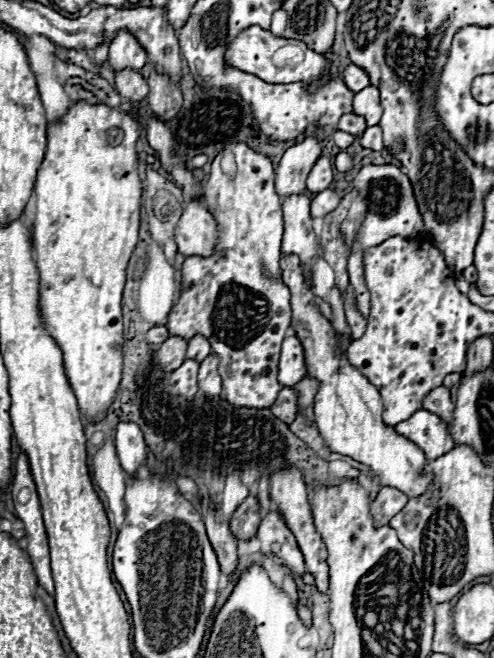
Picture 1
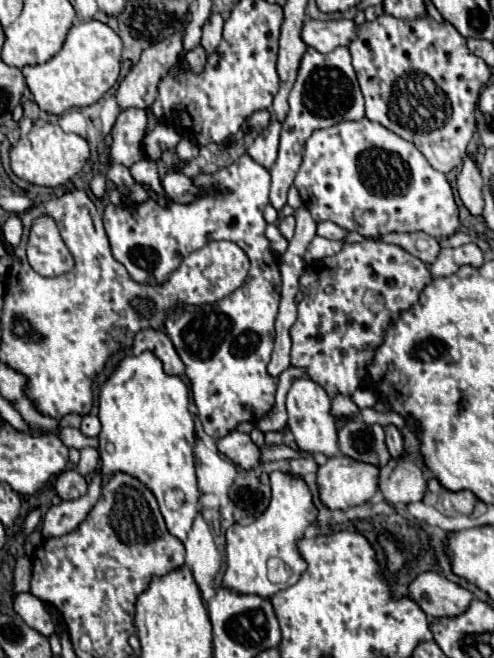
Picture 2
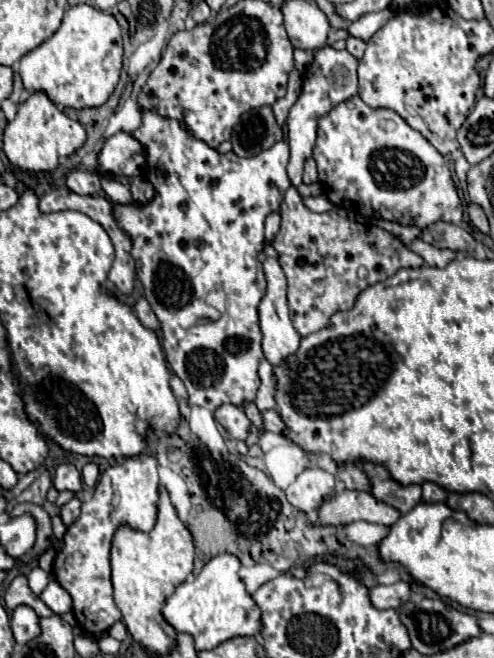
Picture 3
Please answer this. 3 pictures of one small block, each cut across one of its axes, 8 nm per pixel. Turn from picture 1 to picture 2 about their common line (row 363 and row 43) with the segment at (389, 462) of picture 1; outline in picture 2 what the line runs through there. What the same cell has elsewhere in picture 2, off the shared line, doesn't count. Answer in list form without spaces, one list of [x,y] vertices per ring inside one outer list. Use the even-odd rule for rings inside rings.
[[[306,20],[302,28],[302,40],[306,46],[316,48],[322,54],[332,52],[336,46],[348,46],[356,38],[356,26],[352,20]]]

